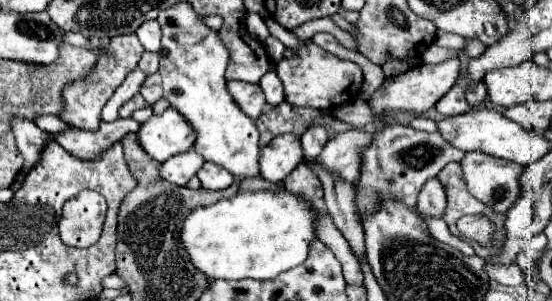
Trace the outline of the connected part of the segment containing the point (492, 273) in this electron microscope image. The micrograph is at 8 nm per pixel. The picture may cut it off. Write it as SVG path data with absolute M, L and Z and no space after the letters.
M516 263L510 265L486 265L486 273L490 277L490 281L496 281L500 285L520 285L524 281L524 275L520 271L520 267Z

